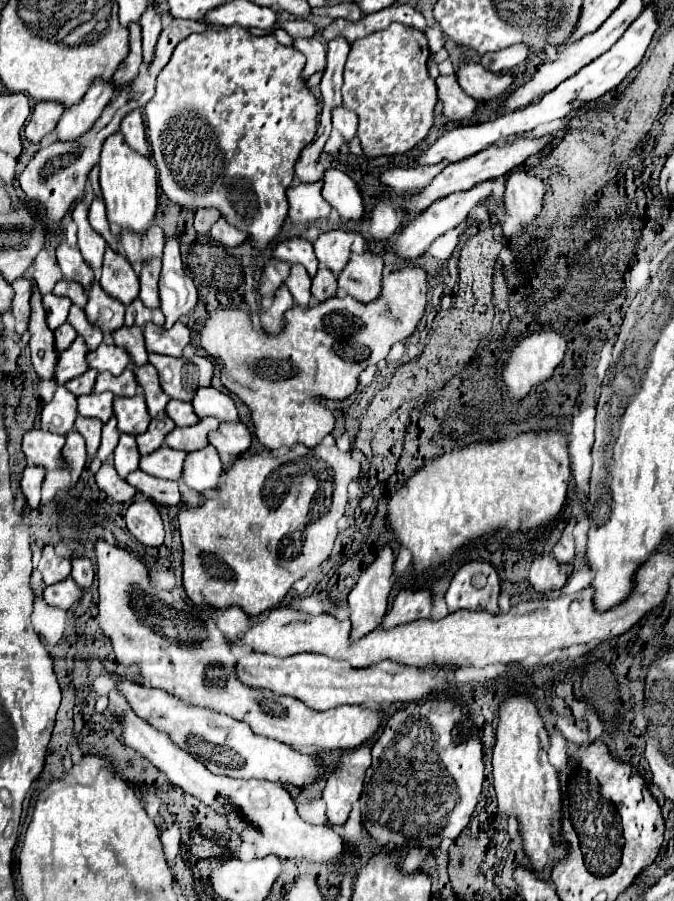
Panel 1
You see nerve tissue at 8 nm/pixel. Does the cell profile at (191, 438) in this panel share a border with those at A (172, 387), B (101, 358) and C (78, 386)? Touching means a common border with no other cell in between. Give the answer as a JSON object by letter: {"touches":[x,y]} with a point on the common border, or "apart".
{"A":"apart","B":"apart","C":"apart"}

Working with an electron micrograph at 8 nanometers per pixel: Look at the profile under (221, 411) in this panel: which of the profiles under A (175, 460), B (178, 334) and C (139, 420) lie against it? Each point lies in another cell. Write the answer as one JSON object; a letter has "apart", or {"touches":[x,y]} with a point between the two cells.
{"A":"apart","B":"apart","C":"apart"}

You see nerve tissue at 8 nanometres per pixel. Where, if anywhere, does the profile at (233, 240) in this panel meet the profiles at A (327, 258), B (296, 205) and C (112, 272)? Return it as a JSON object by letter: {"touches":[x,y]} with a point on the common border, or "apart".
{"A":"apart","B":"apart","C":"apart"}

